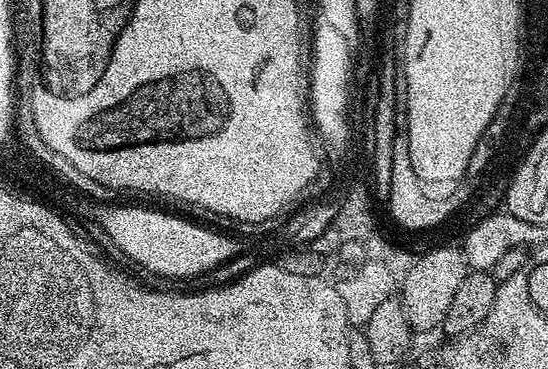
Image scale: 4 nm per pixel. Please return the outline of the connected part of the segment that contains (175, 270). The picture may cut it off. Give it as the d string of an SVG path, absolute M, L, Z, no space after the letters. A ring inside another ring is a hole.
M106 205L97 215L97 221L123 256L129 256L155 274L171 278L206 275L240 253L241 247L234 242L234 237L203 224L192 224L186 217L174 218L171 214L137 206L111 205Z

